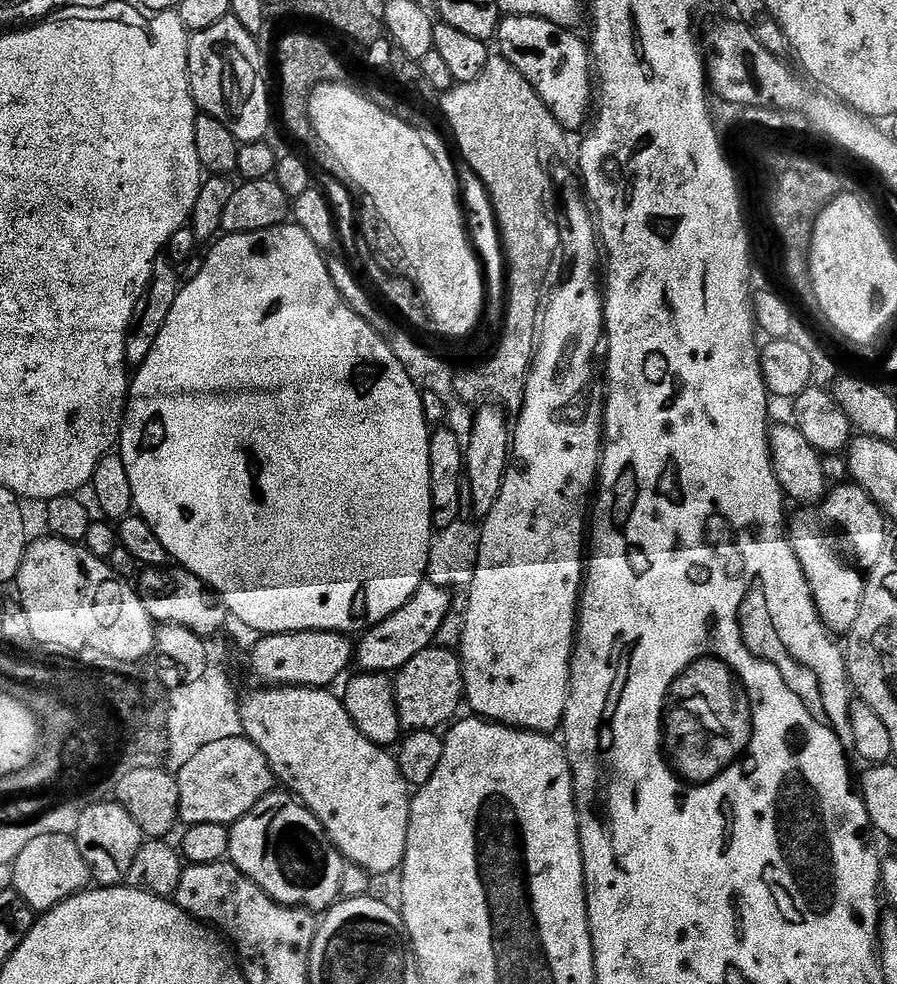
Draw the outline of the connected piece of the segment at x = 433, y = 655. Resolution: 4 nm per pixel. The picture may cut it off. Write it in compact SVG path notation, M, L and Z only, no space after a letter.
M433 646L422 650L422 654L414 654L414 658L410 658L410 662L395 673L396 705L401 729L413 732L443 729L457 715L455 712L460 704L462 708L465 703L463 663L453 649L451 652L440 647Z

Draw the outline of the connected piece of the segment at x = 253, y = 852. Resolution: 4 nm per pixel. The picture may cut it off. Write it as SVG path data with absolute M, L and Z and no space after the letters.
M287 791L269 792L243 818L231 825L227 859L279 904L291 904L320 914L341 899L342 870L346 863L344 855L336 849L316 815Z

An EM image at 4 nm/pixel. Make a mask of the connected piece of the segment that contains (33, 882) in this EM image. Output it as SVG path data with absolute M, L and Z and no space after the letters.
M46 834L45 837L36 837L20 854L15 863L14 882L12 887L18 895L26 901L32 911L37 914L49 912L71 896L85 891L89 887L90 869L82 858L75 839L71 835Z

